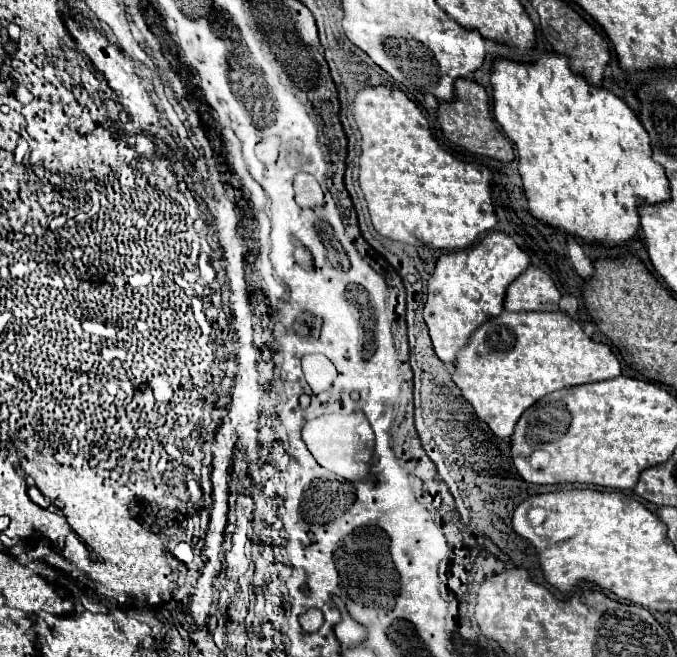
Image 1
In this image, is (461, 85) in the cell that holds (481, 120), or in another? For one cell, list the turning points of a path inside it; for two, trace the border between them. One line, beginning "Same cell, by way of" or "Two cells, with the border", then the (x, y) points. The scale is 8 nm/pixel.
Same cell, by way of (467, 104)

